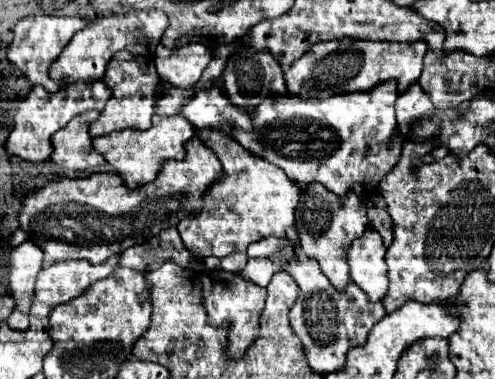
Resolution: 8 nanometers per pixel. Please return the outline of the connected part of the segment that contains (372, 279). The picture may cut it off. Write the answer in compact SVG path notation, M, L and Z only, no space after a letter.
M368 227L362 237L352 241L348 251L350 279L370 297L370 301L382 301L388 291L384 253L386 247L382 237L372 227Z

